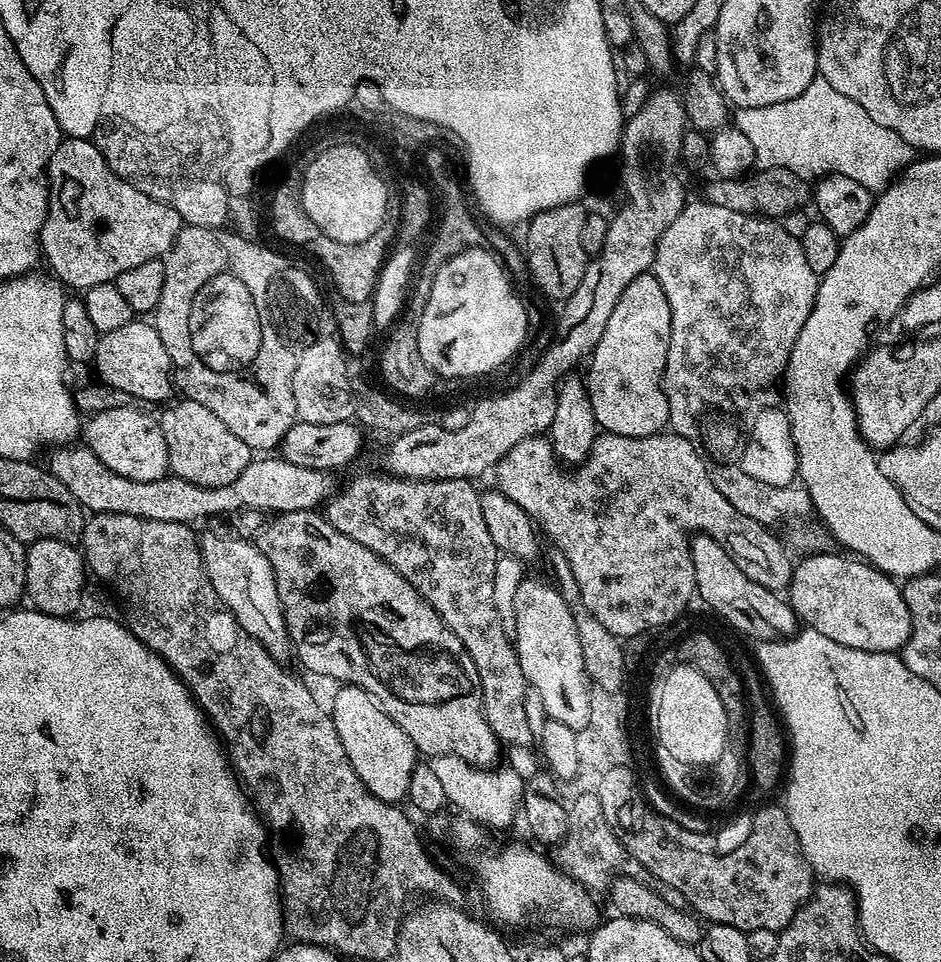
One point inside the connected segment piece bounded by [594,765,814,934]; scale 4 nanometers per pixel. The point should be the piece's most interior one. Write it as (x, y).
(760, 886)

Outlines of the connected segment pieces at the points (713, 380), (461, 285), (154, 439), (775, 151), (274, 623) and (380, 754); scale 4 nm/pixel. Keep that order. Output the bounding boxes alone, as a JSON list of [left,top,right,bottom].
[[650,198,819,436],[418,246,528,381],[82,408,169,482],[734,74,914,194],[198,534,294,661],[330,686,418,804]]

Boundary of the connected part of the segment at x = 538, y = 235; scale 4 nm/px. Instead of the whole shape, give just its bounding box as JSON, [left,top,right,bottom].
[524,202,590,302]

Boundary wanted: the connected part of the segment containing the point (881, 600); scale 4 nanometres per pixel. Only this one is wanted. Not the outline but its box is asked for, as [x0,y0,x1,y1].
[786,551,912,653]

